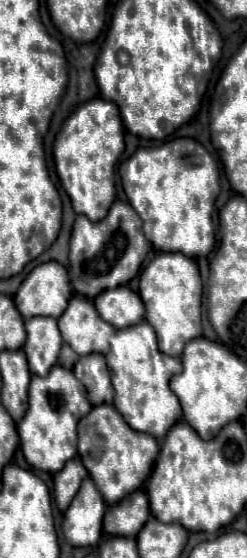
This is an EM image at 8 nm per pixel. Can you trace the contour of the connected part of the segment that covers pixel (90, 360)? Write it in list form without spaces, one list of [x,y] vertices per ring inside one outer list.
[[[103,354],[81,356],[79,362],[75,364],[73,372],[81,380],[81,384],[87,388],[87,396],[93,406],[113,402],[111,376],[109,376],[109,368],[105,364]]]

